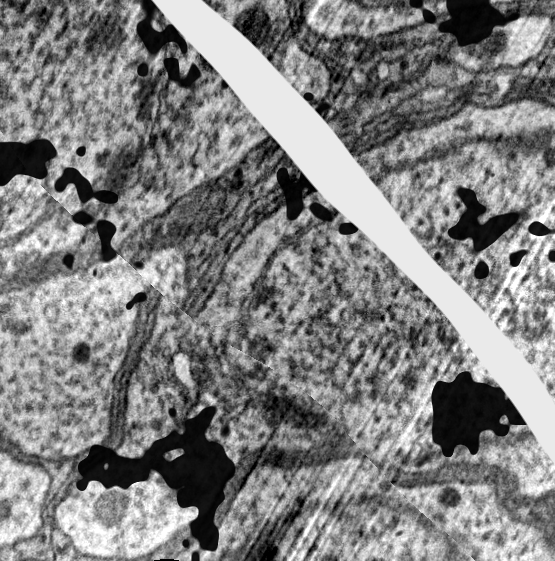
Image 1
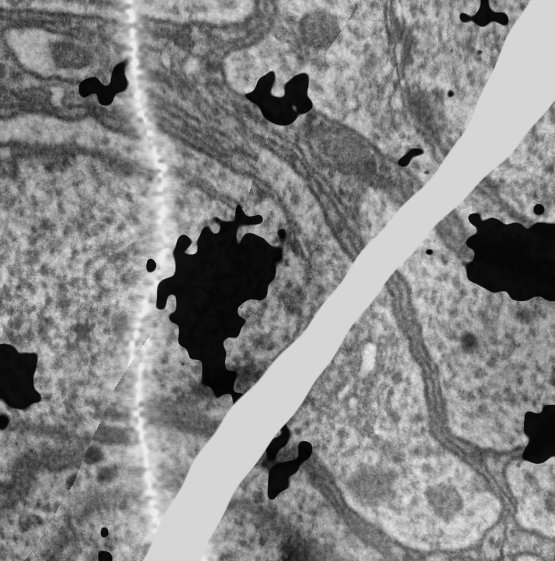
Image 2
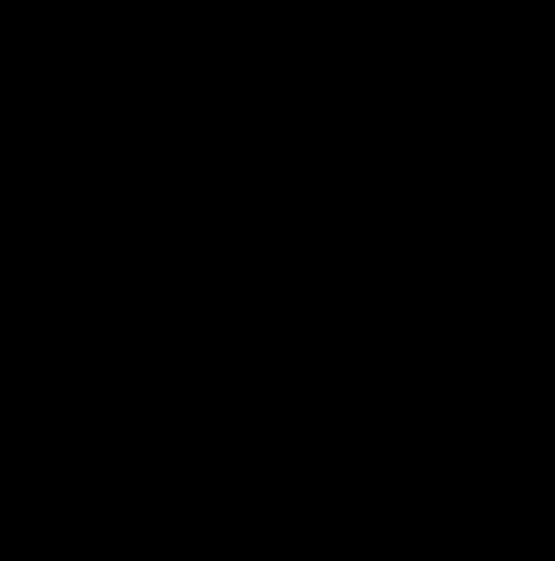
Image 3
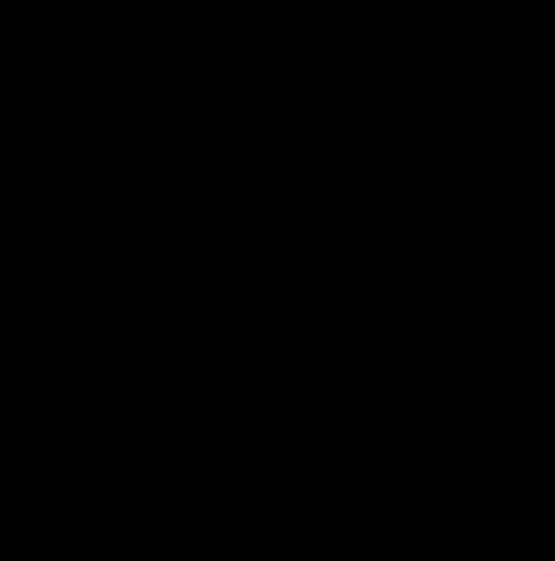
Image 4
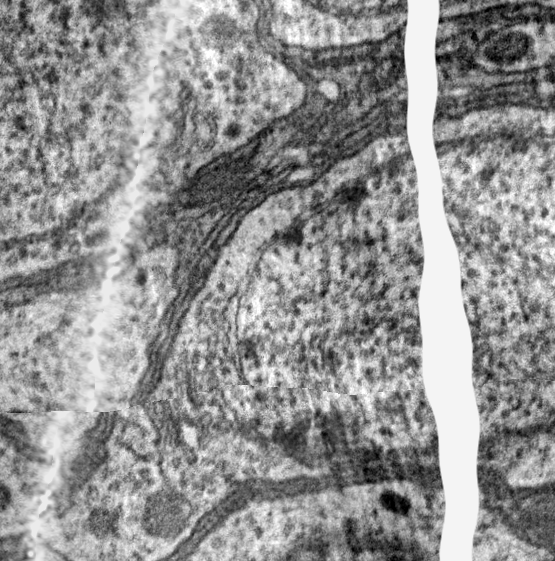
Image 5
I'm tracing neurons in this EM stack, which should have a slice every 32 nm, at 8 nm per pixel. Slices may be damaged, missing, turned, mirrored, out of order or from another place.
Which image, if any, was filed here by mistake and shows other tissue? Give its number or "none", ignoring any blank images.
none

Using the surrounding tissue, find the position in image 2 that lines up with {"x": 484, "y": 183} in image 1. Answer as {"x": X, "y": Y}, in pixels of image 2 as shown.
{"x": 78, "y": 197}

